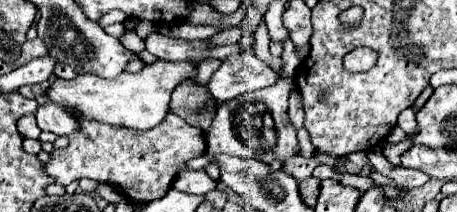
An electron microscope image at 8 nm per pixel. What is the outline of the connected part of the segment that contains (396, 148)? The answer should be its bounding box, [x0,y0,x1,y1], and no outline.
[383,140,411,166]

